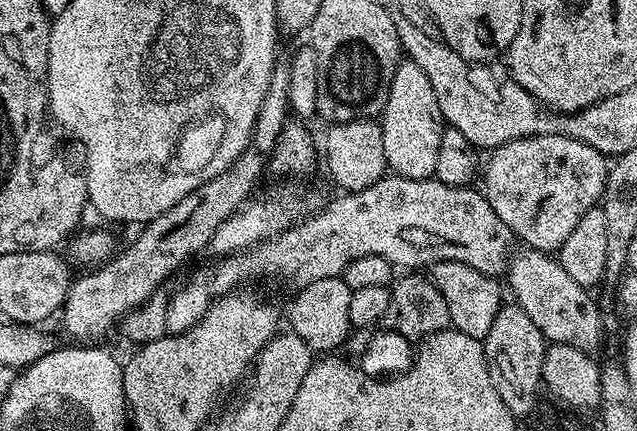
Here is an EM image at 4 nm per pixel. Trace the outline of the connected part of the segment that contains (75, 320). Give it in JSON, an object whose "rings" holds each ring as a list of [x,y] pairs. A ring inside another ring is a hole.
{"rings":[[[279,59],[273,64],[271,83],[267,83],[267,95],[263,95],[263,103],[259,105],[259,115],[249,145],[238,155],[235,163],[219,171],[215,179],[203,183],[203,187],[191,191],[191,195],[179,199],[175,207],[163,211],[163,215],[154,221],[145,222],[138,232],[142,233],[125,250],[122,248],[104,265],[82,272],[85,274],[70,284],[63,306],[65,329],[71,336],[81,340],[78,342],[96,342],[93,340],[103,336],[112,325],[114,328],[126,313],[148,301],[176,269],[183,268],[196,253],[204,254],[221,224],[254,196],[253,188],[261,175],[266,174],[267,159],[273,156],[279,135],[291,117],[290,87],[289,61]]]}

